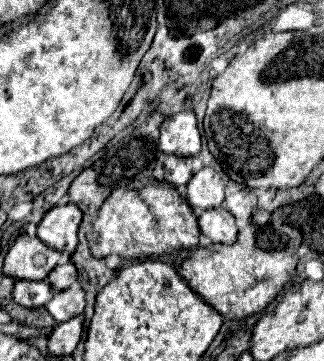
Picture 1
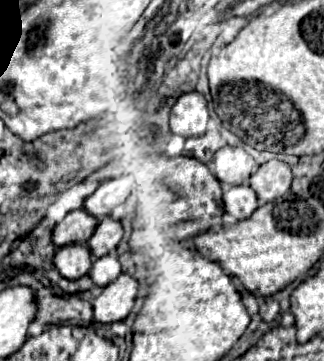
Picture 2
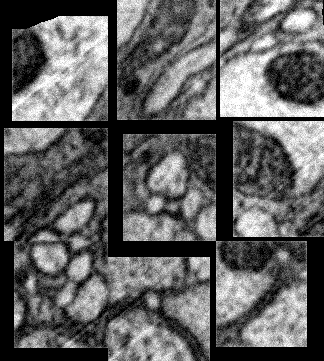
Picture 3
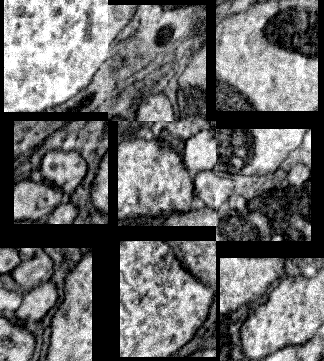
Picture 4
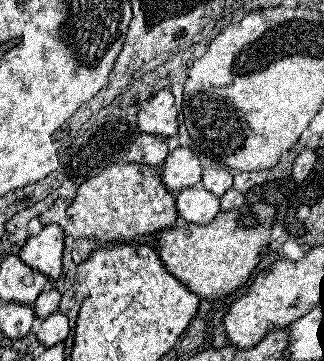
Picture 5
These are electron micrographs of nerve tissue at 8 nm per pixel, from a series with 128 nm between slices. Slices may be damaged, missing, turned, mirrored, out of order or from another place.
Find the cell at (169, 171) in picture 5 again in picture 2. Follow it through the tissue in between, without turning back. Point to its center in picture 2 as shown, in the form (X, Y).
(233, 166)

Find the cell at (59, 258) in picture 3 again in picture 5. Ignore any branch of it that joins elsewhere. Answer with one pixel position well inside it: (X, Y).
(15, 321)

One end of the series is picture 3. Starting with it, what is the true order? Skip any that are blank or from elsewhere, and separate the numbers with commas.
3, 2, 4, 1, 5

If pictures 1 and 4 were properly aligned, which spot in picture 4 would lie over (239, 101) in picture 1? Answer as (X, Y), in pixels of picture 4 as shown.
(220, 68)

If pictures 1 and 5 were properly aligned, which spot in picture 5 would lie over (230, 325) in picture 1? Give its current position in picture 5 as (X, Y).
(210, 308)

